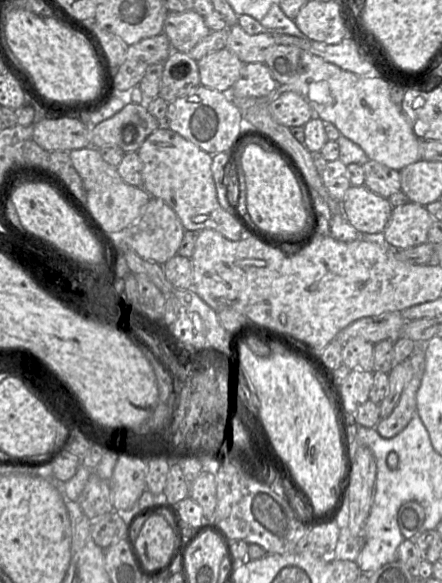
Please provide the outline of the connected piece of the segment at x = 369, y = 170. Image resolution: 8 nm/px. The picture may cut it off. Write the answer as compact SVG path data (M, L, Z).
M368 160L364 165L365 186L374 193L389 198L401 190L400 171L387 167L377 161Z

